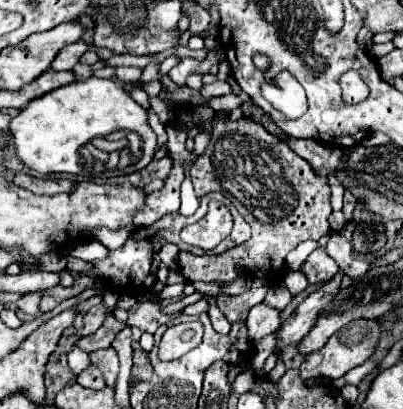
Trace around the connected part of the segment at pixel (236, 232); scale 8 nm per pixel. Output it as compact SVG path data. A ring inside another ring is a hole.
M227 203L227 207L229 207L229 211L231 211L231 215L233 215L233 229L231 229L231 233L219 243L219 250L215 248L212 250L212 253L221 251L227 251L227 249L233 249L235 245L239 245L239 243L245 243L249 237L251 237L251 229L249 229L249 225L247 225L247 221L237 213L237 209L231 205L231 203Z

